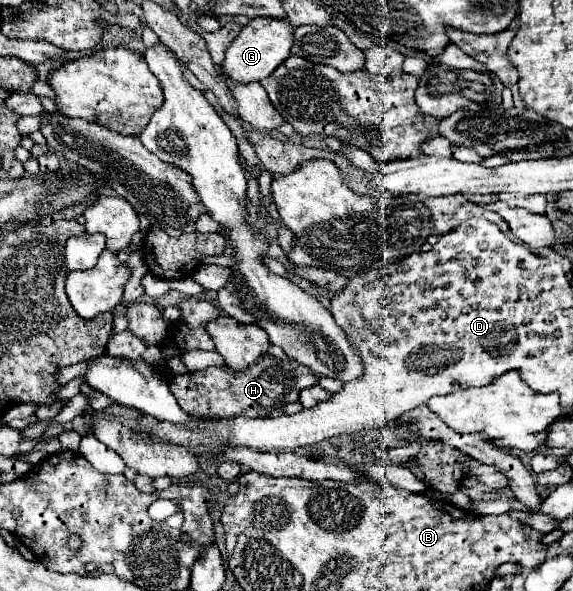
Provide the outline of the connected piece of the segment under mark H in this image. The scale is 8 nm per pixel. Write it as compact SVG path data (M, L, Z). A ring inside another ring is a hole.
M263 354L257 362L247 366L247 370L231 370L227 366L209 366L199 372L187 372L173 378L169 384L173 396L179 406L193 414L205 418L265 418L271 410L283 408L289 402L299 400L299 392L303 388L311 388L319 382L319 376L311 372L311 368L295 362L281 360L271 354Z

